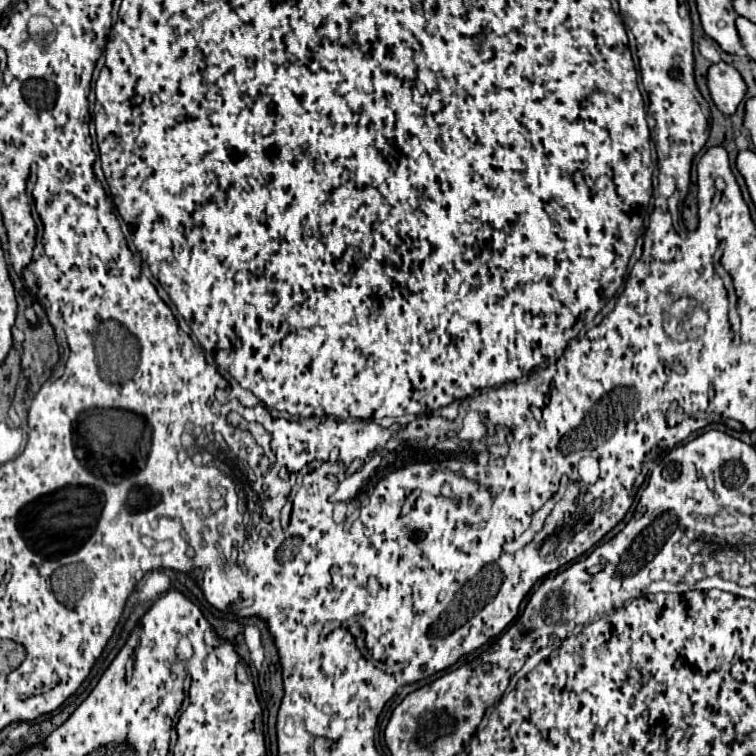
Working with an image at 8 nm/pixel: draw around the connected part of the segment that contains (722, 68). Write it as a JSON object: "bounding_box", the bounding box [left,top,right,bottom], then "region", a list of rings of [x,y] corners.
{"bounding_box":[706,62,746,114],"region":[[[718,62],[710,66],[706,80],[710,96],[718,110],[724,114],[734,114],[746,94],[746,84],[740,72],[726,62]]]}

